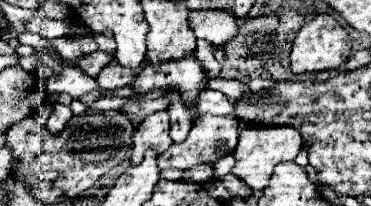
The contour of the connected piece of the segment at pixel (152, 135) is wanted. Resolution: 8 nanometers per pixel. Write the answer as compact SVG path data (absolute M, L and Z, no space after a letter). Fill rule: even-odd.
M159 111L143 119L143 123L133 133L133 153L131 163L139 165L143 161L145 149L155 149L157 153L167 151L173 141L169 139L169 113Z

